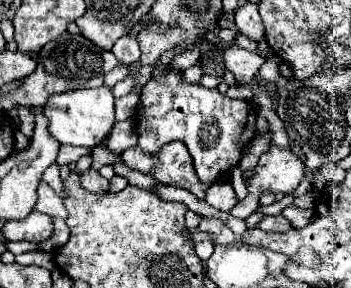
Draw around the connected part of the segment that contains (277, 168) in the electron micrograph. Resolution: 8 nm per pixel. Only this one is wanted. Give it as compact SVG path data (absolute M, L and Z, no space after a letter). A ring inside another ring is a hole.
M272 145L266 153L262 153L254 175L250 177L248 197L240 201L230 215L238 219L246 219L254 213L254 207L258 207L258 197L262 191L272 193L290 193L294 191L304 177L304 163L300 157L290 151Z

